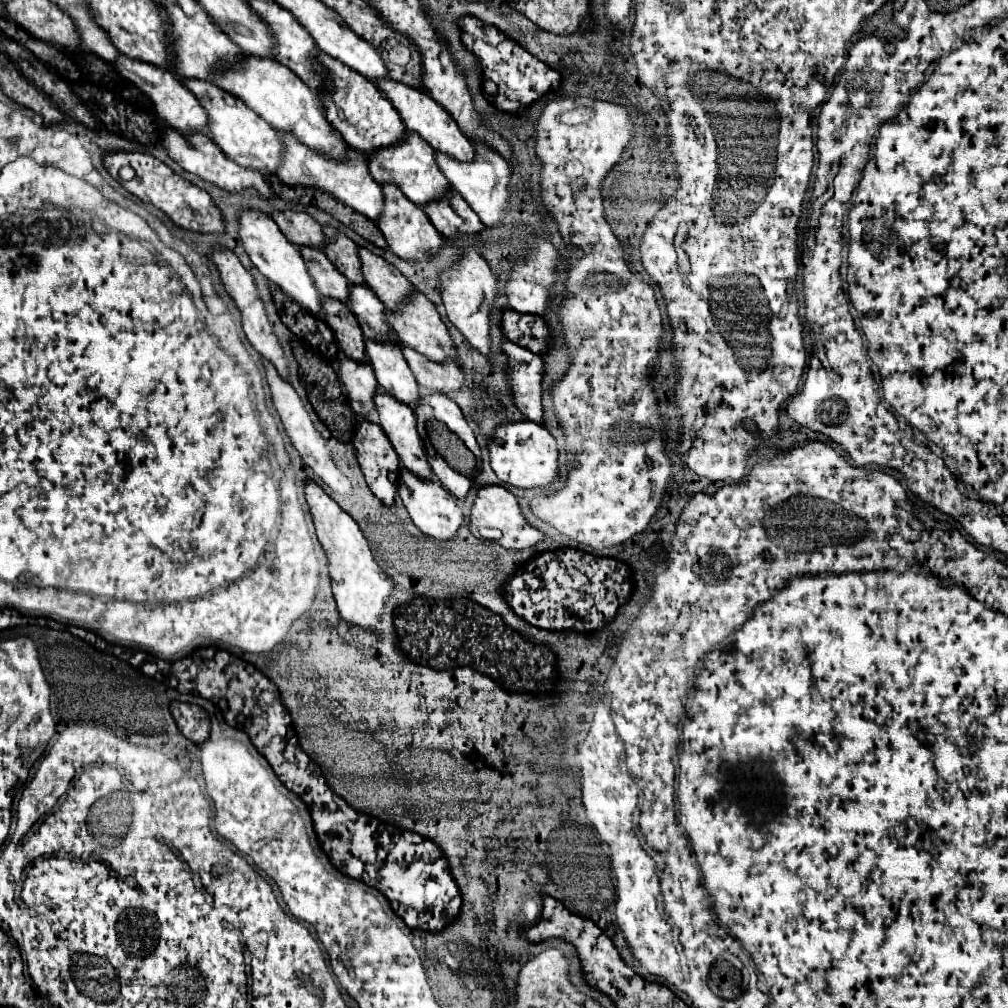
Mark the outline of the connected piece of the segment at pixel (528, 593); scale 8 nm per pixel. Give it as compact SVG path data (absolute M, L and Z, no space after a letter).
M553 549L545 553L537 553L527 563L517 567L517 571L503 583L501 591L509 601L509 607L525 619L527 623L549 629L549 631L579 631L579 633L593 633L605 627L617 613L619 605L623 605L631 597L631 573L629 567L611 557L595 557L591 553L583 553L577 549Z

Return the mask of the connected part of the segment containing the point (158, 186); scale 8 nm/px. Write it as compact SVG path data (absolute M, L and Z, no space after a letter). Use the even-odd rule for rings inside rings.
M107 153L103 157L103 165L109 171L109 175L113 179L117 179L129 193L137 195L141 201L155 205L157 209L161 209L175 225L185 227L185 229L193 229L199 233L223 233L225 231L225 223L221 221L221 213L217 213L217 207L213 205L213 199L203 191L197 189L193 183L185 181L183 177L179 177L177 173L173 173L163 161L155 159L153 155L145 155L145 153ZM123 165L129 165L135 169L135 177L131 181L123 181L119 177L119 169Z

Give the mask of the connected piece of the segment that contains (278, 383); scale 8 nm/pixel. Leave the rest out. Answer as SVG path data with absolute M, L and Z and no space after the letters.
M263 359L263 365L265 365L265 371L267 371L267 385L271 389L273 407L277 411L279 419L281 419L281 425L283 425L283 429L285 429L291 445L299 451L299 455L305 461L305 465L309 465L333 491L337 491L341 495L351 495L351 483L349 483L349 479L333 465L333 461L329 457L329 449L325 445L325 439L315 431L315 427L313 427L313 423L311 423L311 419L309 419L309 415L307 415L301 399L297 397L295 389L277 373L277 369L273 367L273 363L269 363L267 359Z

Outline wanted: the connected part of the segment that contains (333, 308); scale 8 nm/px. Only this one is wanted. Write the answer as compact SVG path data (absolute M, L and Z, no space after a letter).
M329 297L321 299L321 307L327 317L327 325L331 327L335 341L339 343L339 349L347 357L363 361L365 359L363 333L357 319L353 319L353 313L349 311L349 307L343 301L335 301L335 299L329 301Z

